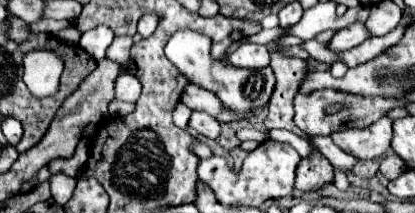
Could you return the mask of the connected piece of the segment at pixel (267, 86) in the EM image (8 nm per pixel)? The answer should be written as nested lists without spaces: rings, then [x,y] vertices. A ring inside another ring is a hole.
[[[181,30],[169,38],[169,42],[165,46],[165,54],[177,66],[177,70],[181,70],[181,74],[185,74],[191,80],[191,84],[213,90],[221,98],[225,108],[233,108],[237,112],[247,112],[255,106],[269,102],[269,96],[273,92],[273,86],[275,86],[275,76],[273,76],[271,66],[261,68],[261,70],[241,70],[235,66],[223,66],[219,60],[211,60],[209,48],[211,48],[211,38],[205,38],[203,34],[197,34],[191,30]],[[251,78],[261,78],[261,82],[263,82],[261,90],[247,92]]]

